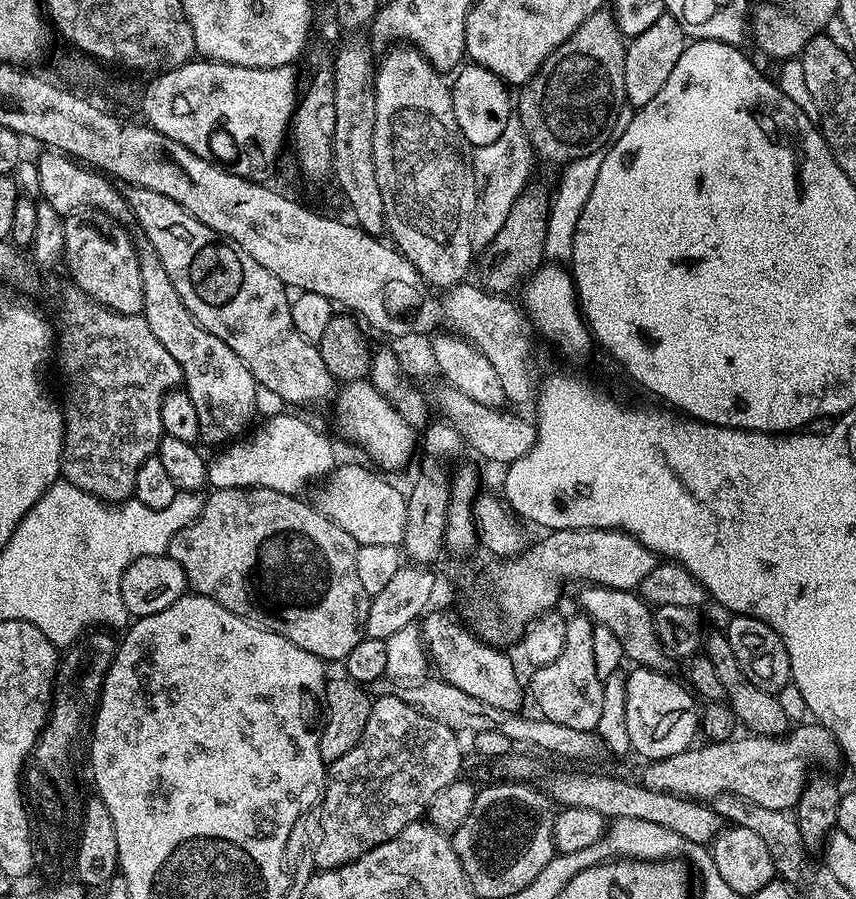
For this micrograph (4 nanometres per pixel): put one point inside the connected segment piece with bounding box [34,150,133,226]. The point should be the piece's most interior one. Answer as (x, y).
(67, 185)

